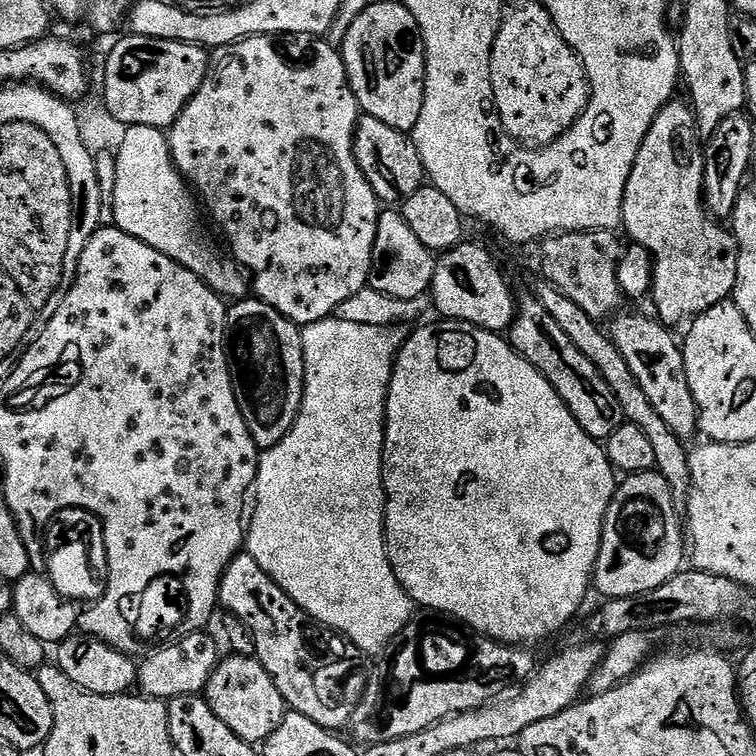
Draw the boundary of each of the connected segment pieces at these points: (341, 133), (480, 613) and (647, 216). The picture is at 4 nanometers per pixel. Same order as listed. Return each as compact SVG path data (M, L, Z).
M251 36L245 40L237 40L230 46L222 46L211 53L208 76L170 129L168 144L172 148L176 169L184 175L185 180L199 193L202 200L204 195L203 203L206 205L207 215L209 212L216 219L217 226L224 231L231 255L236 257L236 261L252 278L255 295L274 306L274 310L281 312L287 320L294 321L297 326L329 319L342 302L369 287L368 275L374 254L374 234L378 234L382 201L374 194L370 182L366 182L354 158L354 134L356 122L361 115L356 95L348 84L343 55L328 43L327 39L315 36Z
M437 319L437 324L428 324L425 328L420 328L417 332L413 331L408 337L408 341L400 347L400 352L396 356L396 364L392 367L392 381L388 391L388 401L386 402L386 414L384 415L384 541L388 547L388 557L390 566L398 578L398 582L406 590L406 594L412 600L413 605L419 606L424 610L433 612L446 612L448 615L458 618L463 624L469 624L475 632L481 632L484 636L489 636L491 640L499 640L502 644L513 646L532 646L535 640L544 640L547 636L555 634L559 628L564 628L568 620L576 616L576 611L584 604L584 599L588 596L588 588L593 587L594 581L592 572L596 569L598 562L598 550L602 542L602 530L604 529L604 519L608 513L610 502L614 498L618 487L618 473L608 460L608 453L605 445L599 440L595 440L570 414L566 402L546 382L546 378L522 354L518 354L512 349L511 343L503 335L487 332L484 328L479 328L473 324L467 324L461 320Z
M680 98L669 100L668 105L654 118L654 122L650 126L650 130L638 150L638 158L630 170L630 178L626 182L624 214L622 217L623 231L628 231L629 237L627 239L631 243L646 246L648 251L652 253L654 278L652 279L650 300L656 303L657 313L655 312L655 315L658 317L660 323L669 326L677 326L676 324L680 323L683 325L685 323L684 316L688 316L687 318L701 316L703 312L710 310L710 306L718 306L723 300L729 299L736 285L736 279L738 278L738 258L740 257L740 251L736 245L735 238L732 237L731 231L723 223L711 219L708 215L708 209L704 206L704 144L702 143L702 133L696 126L696 118L691 103L685 102L684 100L683 102L680 101Z

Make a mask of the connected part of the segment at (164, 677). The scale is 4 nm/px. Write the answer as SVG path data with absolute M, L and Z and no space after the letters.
M207 631L189 632L177 639L176 644L157 647L147 653L138 664L138 688L143 695L153 700L172 700L176 696L194 696L208 687L208 679L214 674L222 659L222 651Z

